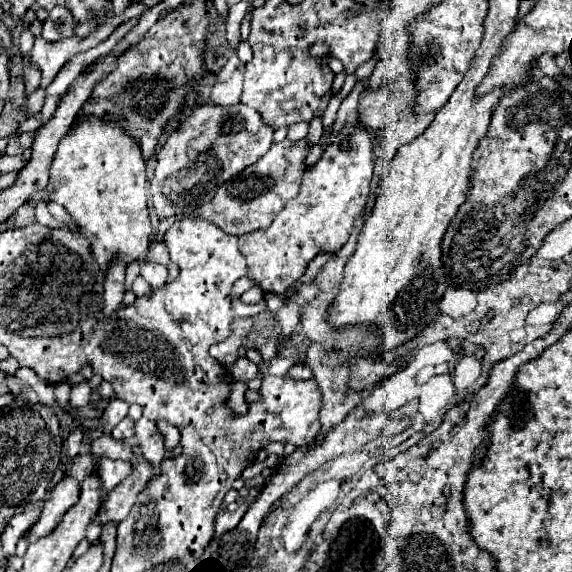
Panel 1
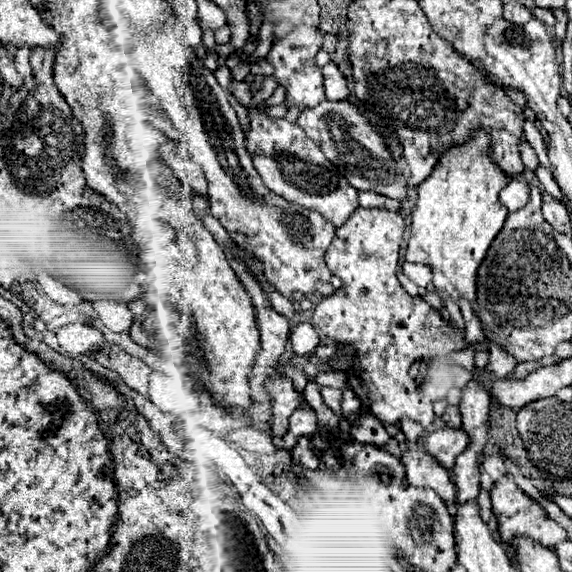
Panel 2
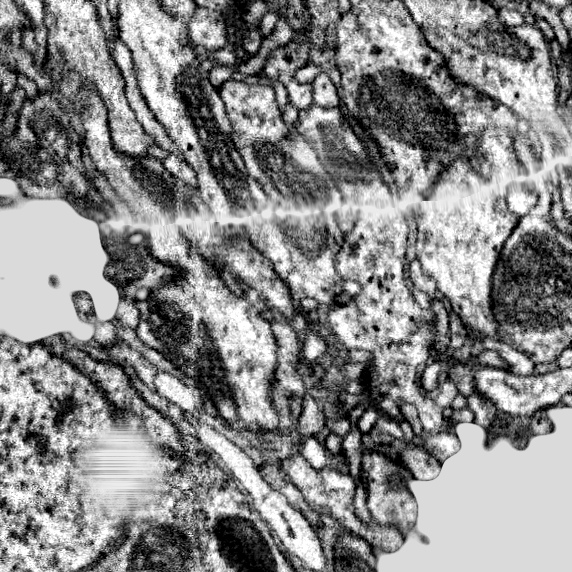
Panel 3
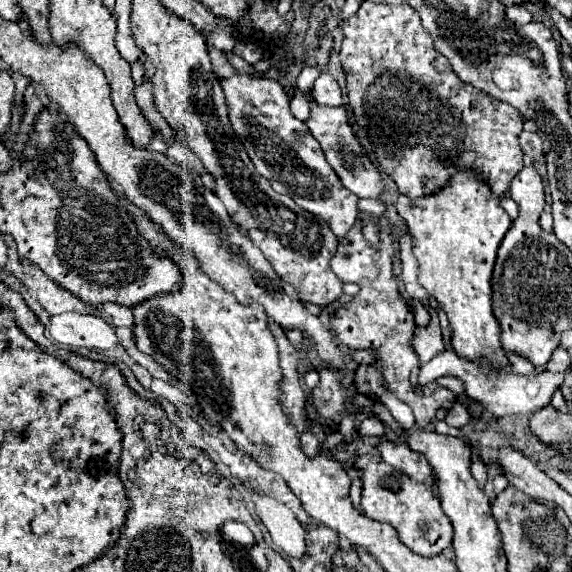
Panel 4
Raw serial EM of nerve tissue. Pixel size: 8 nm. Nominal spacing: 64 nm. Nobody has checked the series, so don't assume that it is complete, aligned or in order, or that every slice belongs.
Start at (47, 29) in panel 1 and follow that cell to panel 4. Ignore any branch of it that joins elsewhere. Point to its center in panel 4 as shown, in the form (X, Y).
(519, 15)

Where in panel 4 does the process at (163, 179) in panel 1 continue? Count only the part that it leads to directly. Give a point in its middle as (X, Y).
(330, 126)

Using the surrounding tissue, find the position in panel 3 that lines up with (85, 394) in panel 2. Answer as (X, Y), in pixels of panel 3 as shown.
(91, 387)

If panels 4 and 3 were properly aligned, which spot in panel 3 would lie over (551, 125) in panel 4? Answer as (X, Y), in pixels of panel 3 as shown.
(544, 126)

